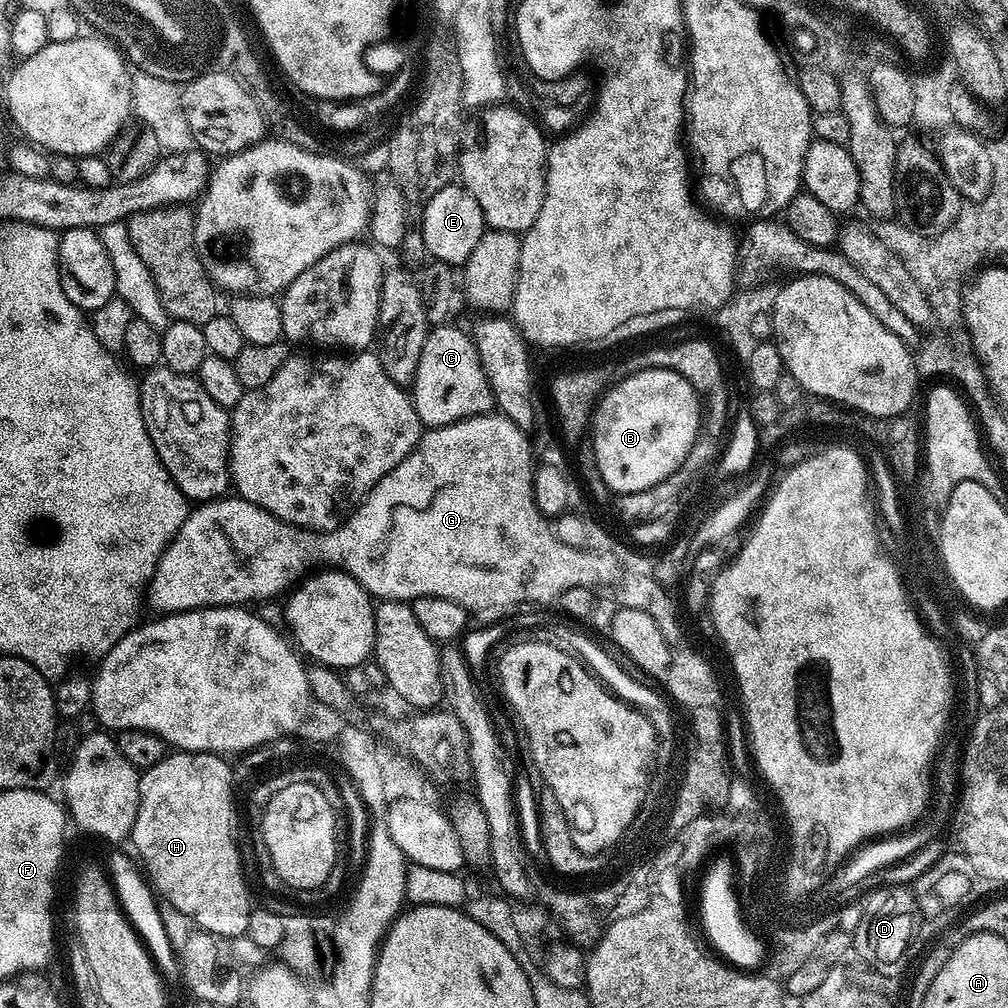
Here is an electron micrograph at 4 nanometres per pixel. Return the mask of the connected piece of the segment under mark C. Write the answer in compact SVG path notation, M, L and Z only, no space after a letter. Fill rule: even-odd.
M444 322L429 331L418 360L416 380L410 387L412 404L425 429L450 426L471 416L487 416L494 408L475 339L453 324Z

